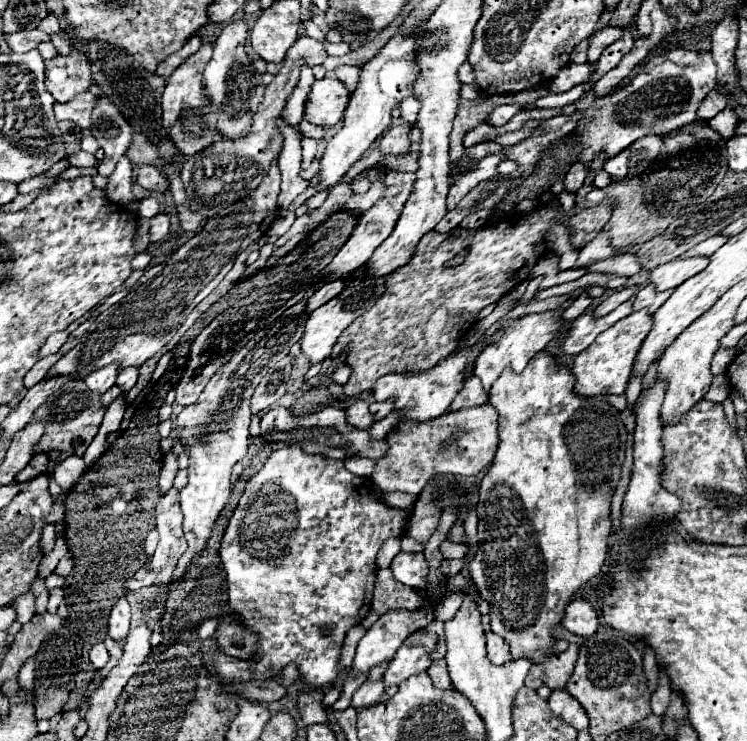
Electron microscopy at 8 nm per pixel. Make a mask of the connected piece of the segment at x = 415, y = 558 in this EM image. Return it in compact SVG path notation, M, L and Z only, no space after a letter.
M398 552L398 556L390 564L390 570L394 572L394 578L398 582L414 586L414 588L426 588L428 564L422 552L416 552L416 554Z

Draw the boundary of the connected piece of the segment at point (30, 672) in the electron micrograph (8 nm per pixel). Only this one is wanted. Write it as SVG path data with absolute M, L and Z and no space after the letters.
M30 658L30 662L26 662L22 666L20 676L18 676L18 686L26 694L32 694L34 692L34 658Z

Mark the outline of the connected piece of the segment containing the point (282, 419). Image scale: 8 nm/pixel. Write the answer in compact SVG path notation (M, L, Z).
M276 406L268 410L262 416L260 422L262 428L262 438L272 444L272 446L300 446L308 454L322 454L326 458L350 458L350 456L366 456L372 460L378 460L386 452L386 442L374 442L370 440L366 430L358 430L356 426L346 422L344 410L334 408L334 406L324 406L316 412L308 414L294 414L290 408Z

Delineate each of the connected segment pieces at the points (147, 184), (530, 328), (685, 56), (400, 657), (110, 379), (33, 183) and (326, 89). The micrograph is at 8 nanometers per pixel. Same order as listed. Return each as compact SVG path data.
M140 166L136 182L144 188L158 190L158 192L166 192L166 186L168 186L168 182L164 180L162 172L156 166Z
M554 310L550 312L542 312L542 314L528 314L528 316L522 316L522 318L516 318L516 320L508 320L506 324L502 324L502 328L506 328L506 334L494 344L494 346L488 346L478 358L476 358L476 364L474 364L474 374L482 380L482 386L486 392L490 392L490 386L492 382L506 370L510 368L512 372L520 374L526 364L530 362L530 358L534 354L538 354L560 330L562 326L562 320L554 322L552 320L552 314Z
M674 50L674 52L670 52L670 56L646 58L640 64L640 72L628 84L616 86L606 96L596 96L594 90L588 90L582 94L582 98L572 102L576 106L574 114L582 116L576 124L576 128L570 132L570 136L574 138L574 148L576 148L576 162L584 164L588 174L594 174L594 170L592 170L594 156L606 154L606 158L612 158L612 156L620 154L622 150L626 150L632 142L636 142L642 136L668 134L668 132L692 122L696 118L700 104L704 102L708 92L714 88L716 88L716 64L714 64L710 52Z
M400 646L382 676L384 688L398 686L406 678L426 672L430 664L432 660L428 658L428 652L422 646Z
M110 364L110 366L90 374L90 378L86 378L84 382L90 386L90 390L104 394L110 386L116 384L116 376L118 376L118 364Z
M28 178L28 180L24 180L24 182L18 184L18 192L26 194L26 192L38 190L38 188L42 188L42 186L48 186L48 188L50 188L52 184L54 184L54 178Z
M330 76L314 80L306 100L304 118L316 126L334 126L342 120L348 100L350 92L340 80Z

